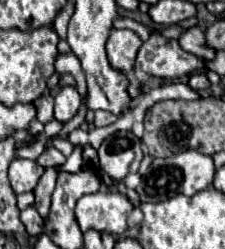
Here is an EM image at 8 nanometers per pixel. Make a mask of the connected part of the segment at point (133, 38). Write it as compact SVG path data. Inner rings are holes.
M112 30L110 38L106 42L106 52L108 60L116 70L130 72L136 62L136 54L142 46L142 40L136 32L132 30Z

